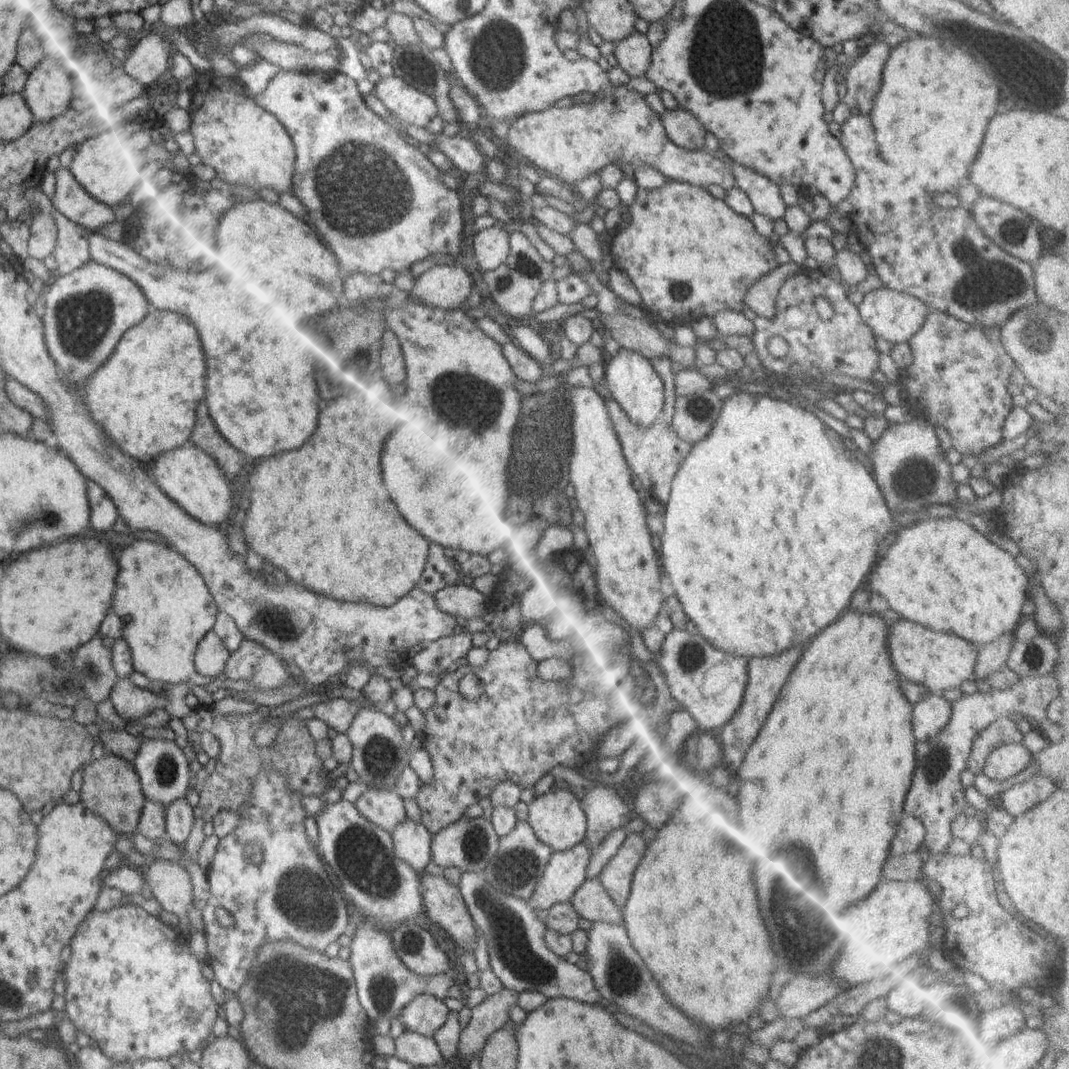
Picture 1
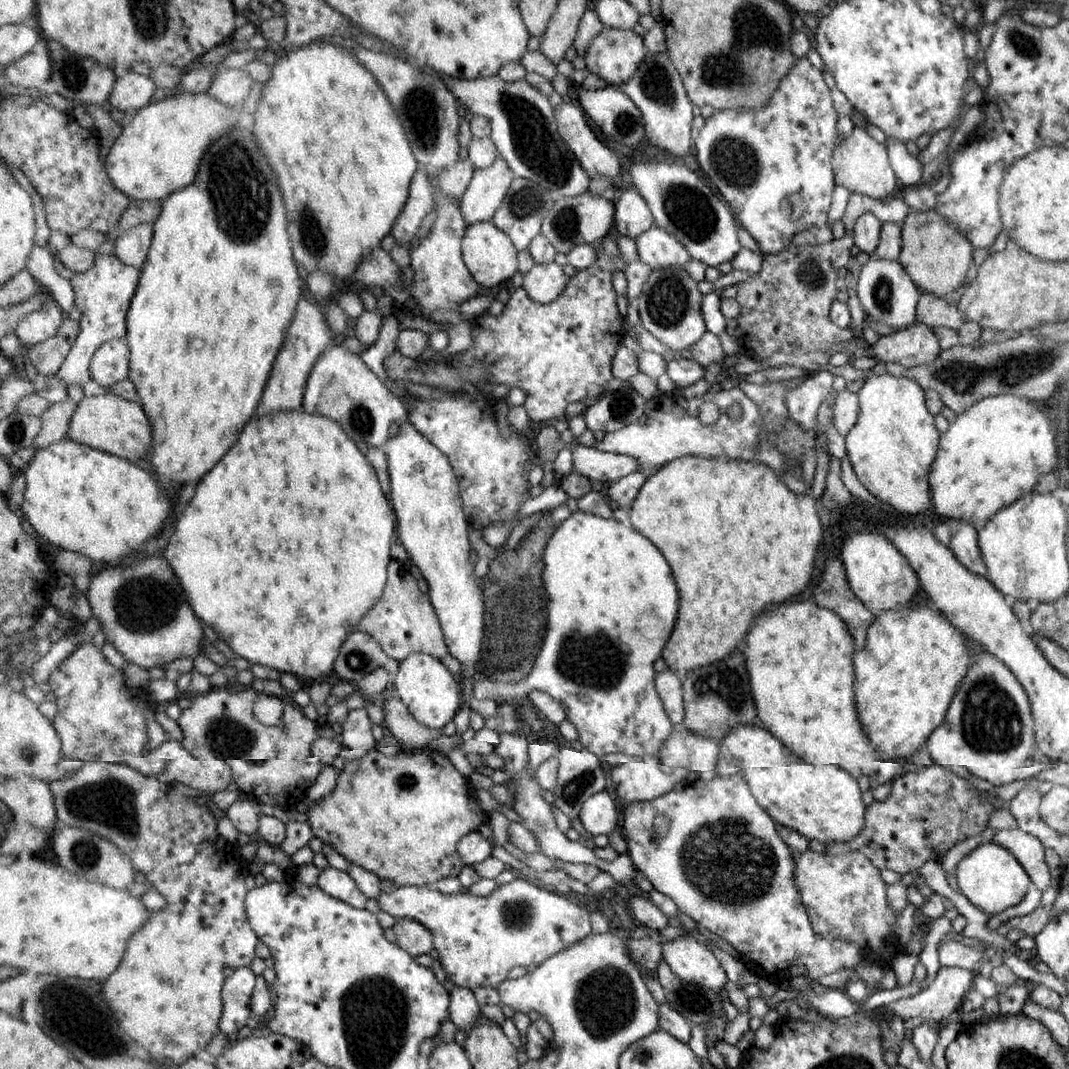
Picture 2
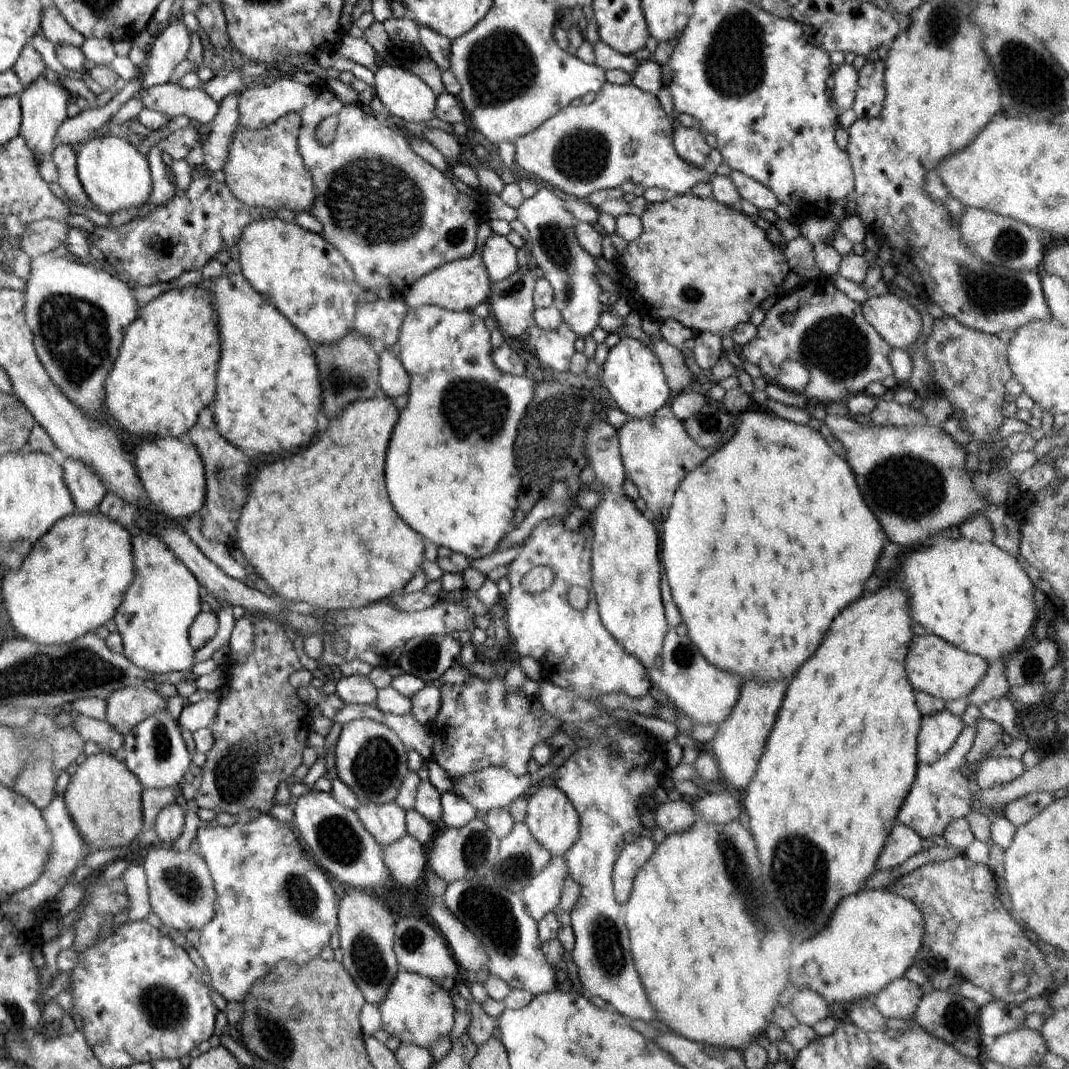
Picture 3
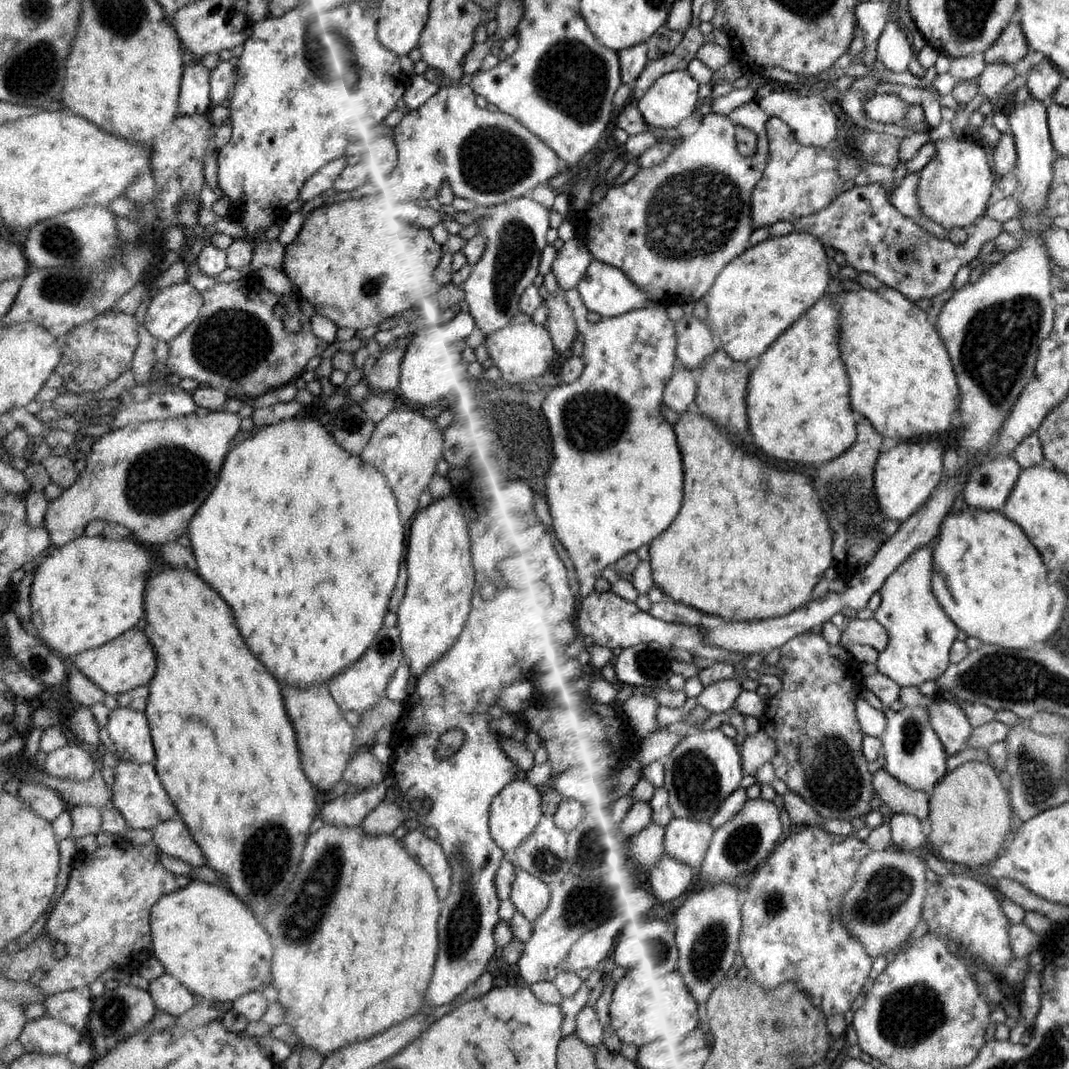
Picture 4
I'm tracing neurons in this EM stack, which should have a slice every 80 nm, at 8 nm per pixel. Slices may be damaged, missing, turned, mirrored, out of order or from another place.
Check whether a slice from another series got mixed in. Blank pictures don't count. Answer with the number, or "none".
none

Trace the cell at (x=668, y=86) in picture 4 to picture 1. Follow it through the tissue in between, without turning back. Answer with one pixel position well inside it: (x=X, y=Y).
(x=412, y=106)

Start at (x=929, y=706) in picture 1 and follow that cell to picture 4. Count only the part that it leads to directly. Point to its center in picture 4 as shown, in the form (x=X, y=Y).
(x=128, y=730)

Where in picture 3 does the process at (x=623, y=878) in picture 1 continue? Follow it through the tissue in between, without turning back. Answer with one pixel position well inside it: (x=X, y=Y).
(x=634, y=856)

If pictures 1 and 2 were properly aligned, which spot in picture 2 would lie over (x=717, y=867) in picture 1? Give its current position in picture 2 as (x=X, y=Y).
(x=326, y=216)

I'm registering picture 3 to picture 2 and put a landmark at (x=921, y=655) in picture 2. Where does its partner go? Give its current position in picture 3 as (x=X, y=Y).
(x=142, y=394)

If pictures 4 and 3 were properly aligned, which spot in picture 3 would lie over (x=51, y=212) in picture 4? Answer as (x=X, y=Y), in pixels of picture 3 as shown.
(x=1014, y=220)

